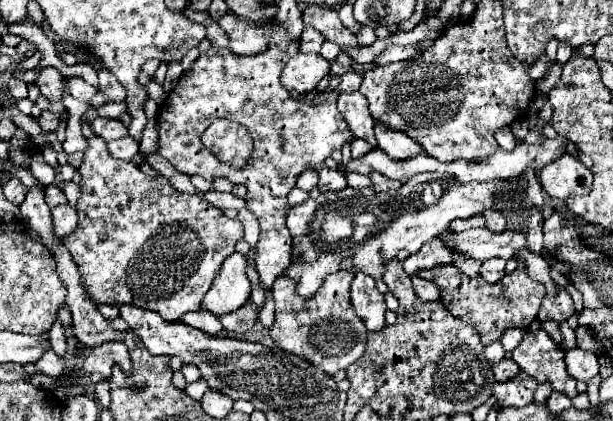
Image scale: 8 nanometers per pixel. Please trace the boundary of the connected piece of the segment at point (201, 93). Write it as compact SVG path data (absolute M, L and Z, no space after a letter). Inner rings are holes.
M272 21L272 35L270 35L268 47L266 47L266 51L262 51L258 55L240 57L240 55L230 55L230 49L214 49L212 47L206 53L202 53L196 59L196 63L192 65L192 69L180 77L178 85L174 87L174 91L170 93L170 97L158 111L158 143L160 143L158 153L162 157L166 157L180 173L202 175L208 181L214 181L216 177L226 177L230 183L244 185L248 189L246 207L260 221L260 241L256 245L256 249L258 249L256 269L258 269L260 281L266 289L270 289L274 279L280 277L290 265L292 239L290 239L290 231L286 227L286 211L288 211L286 197L288 197L290 189L296 185L296 177L300 175L300 171L304 171L312 165L322 165L324 159L330 157L330 153L334 149L340 149L342 143L354 139L348 129L348 123L336 109L336 99L339 96L336 90L327 89L328 99L320 105L312 105L310 101L296 101L282 87L282 83L280 83L282 69L286 67L288 59L296 55L298 43L300 41L292 39L282 25ZM214 119L230 119L248 129L250 139L254 143L254 151L252 151L250 161L244 167L236 169L222 161L208 161L208 149L202 145L200 137L212 125Z

